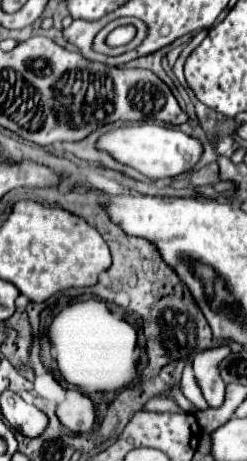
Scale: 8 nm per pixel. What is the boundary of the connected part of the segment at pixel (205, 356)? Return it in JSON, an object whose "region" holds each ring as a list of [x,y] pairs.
{"region":[[[230,346],[206,348],[194,358],[194,374],[202,388],[202,394],[210,408],[218,408],[224,404],[224,382],[218,376],[218,362],[230,354]]]}

